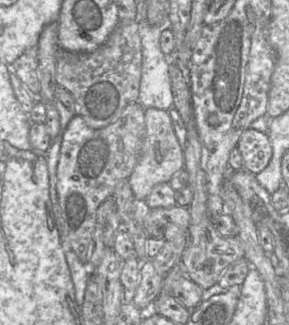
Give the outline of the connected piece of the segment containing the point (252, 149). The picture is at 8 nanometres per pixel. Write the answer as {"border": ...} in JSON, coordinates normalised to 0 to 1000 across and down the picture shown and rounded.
{"border":[[[872,394],[841,403],[817,455],[837,483],[841,520],[872,535],[913,523],[941,483],[927,415]]]}

